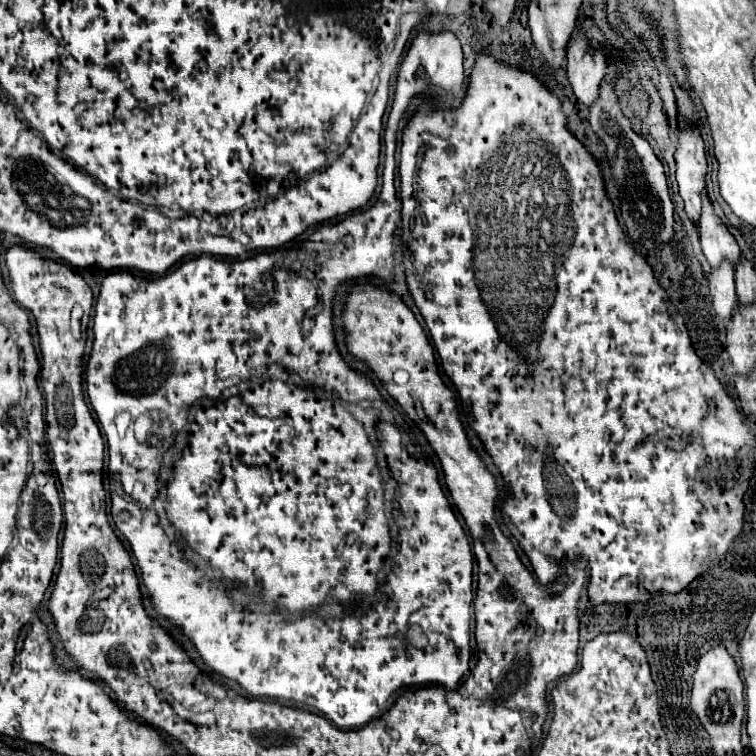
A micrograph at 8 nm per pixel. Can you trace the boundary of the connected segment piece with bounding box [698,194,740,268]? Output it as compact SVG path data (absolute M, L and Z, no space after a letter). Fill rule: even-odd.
M702 196L702 214L698 220L698 230L700 230L700 242L704 256L708 258L710 266L720 266L724 258L730 262L738 262L740 258L740 248L736 238L730 234L726 224L714 214L714 208L708 200L708 196Z

